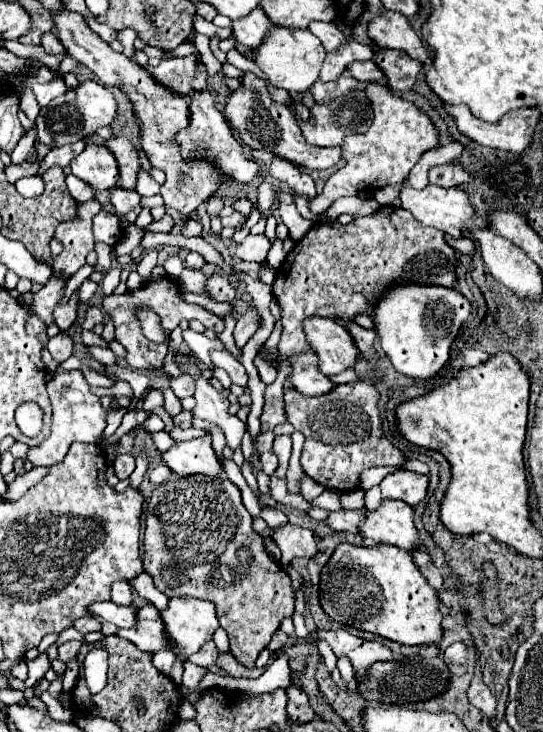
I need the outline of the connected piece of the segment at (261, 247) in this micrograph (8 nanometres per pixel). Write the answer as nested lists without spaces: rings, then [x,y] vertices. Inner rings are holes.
[[[249,234],[245,238],[245,242],[237,246],[235,256],[241,260],[247,260],[247,262],[263,262],[269,254],[269,248],[271,248],[271,242],[267,240],[267,236]]]

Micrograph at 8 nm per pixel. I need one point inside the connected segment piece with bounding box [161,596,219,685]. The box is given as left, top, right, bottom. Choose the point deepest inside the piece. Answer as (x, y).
(190, 622)

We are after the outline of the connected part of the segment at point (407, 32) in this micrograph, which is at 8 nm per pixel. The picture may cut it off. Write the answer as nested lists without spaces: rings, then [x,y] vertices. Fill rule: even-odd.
[[[387,10],[385,14],[371,20],[369,22],[369,36],[377,46],[403,50],[419,62],[425,62],[429,58],[429,52],[423,46],[421,38],[415,34],[409,20],[405,16],[401,16],[401,12]]]

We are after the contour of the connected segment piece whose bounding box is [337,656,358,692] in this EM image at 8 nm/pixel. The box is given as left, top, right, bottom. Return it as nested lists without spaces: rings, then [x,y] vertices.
[[[345,656],[338,658],[337,668],[339,668],[342,679],[347,682],[348,689],[356,692],[358,687],[357,672],[353,670],[350,660]]]

